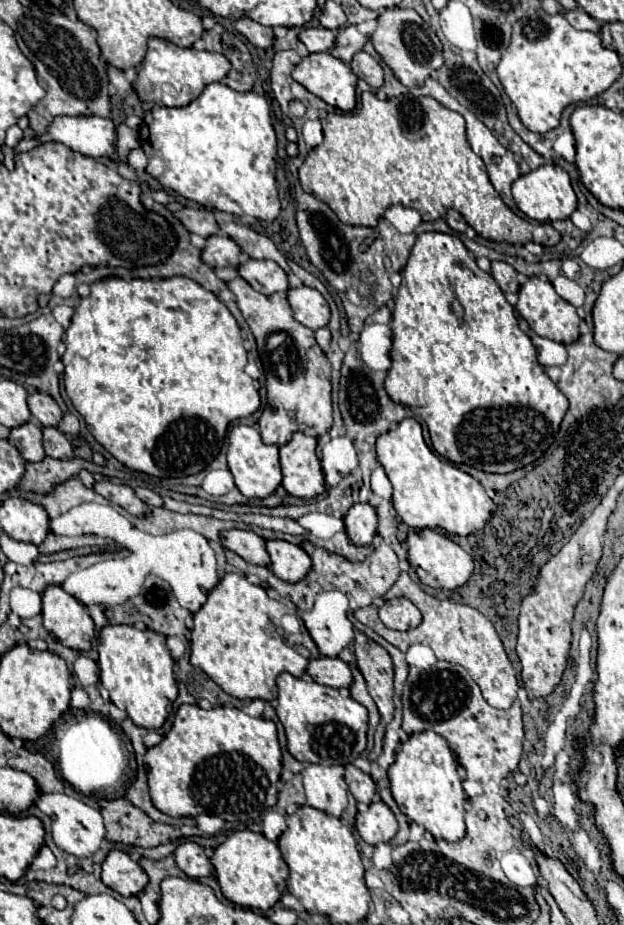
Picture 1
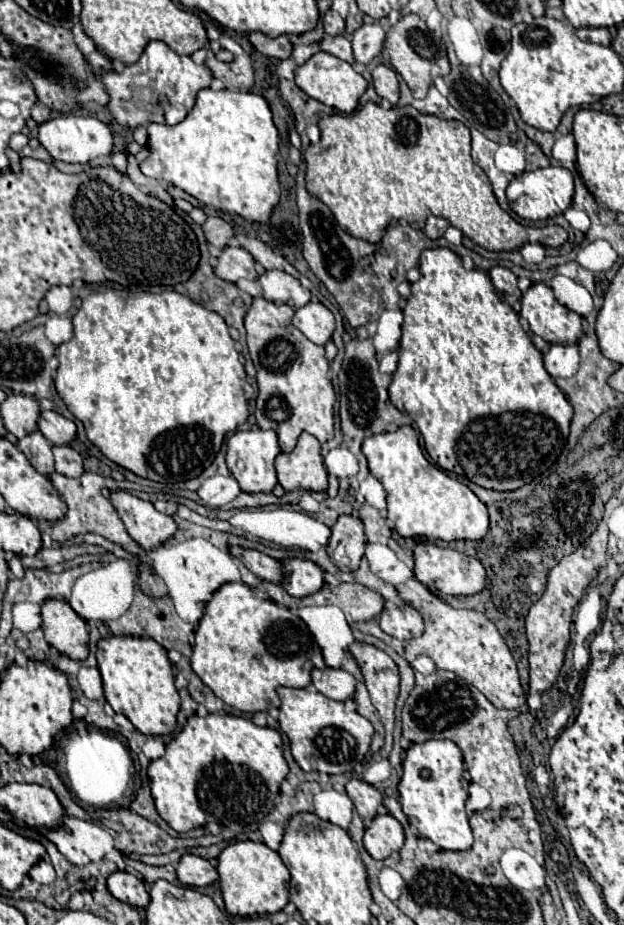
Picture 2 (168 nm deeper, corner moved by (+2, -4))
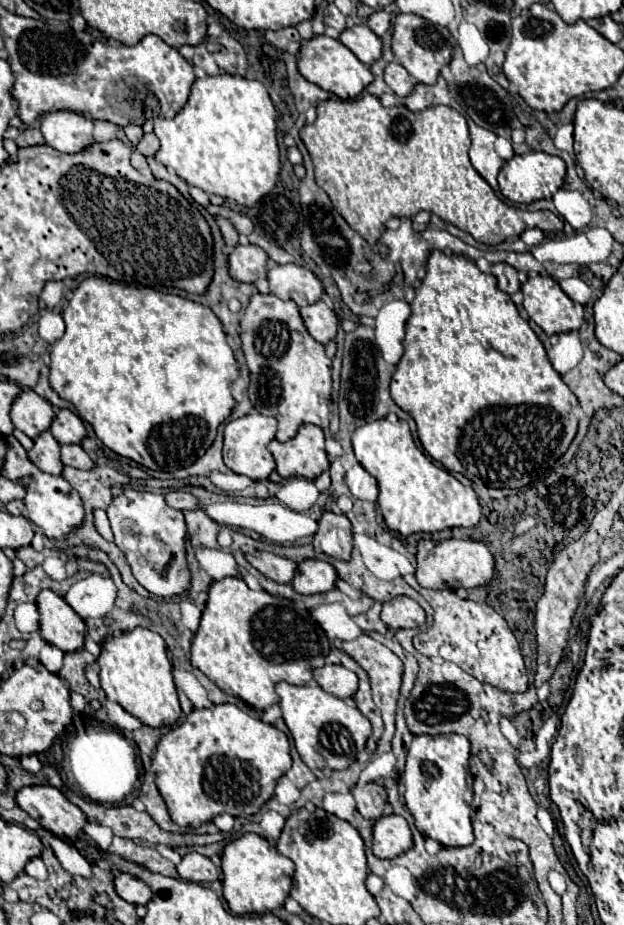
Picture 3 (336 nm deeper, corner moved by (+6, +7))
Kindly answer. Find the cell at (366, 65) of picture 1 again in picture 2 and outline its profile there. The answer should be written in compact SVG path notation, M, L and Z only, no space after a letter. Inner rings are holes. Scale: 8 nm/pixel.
M378 65L372 71L372 79L374 79L376 93L382 99L388 99L392 105L396 105L398 99L400 99L400 83L398 83L396 71L392 67L388 67L388 65Z

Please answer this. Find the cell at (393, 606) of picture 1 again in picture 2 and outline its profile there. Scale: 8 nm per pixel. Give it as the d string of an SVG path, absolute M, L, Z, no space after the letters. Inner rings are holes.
M412 605L386 607L380 615L380 627L396 639L414 639L424 633L422 615Z

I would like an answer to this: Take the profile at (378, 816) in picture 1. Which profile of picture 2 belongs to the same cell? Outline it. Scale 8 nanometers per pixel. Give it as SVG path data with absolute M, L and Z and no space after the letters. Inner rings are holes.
M376 815L364 835L364 847L374 859L388 859L404 845L404 829L392 815Z

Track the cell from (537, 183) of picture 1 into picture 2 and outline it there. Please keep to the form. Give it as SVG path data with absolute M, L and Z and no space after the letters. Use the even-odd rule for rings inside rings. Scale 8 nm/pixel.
M552 165L544 167L544 169L524 171L524 173L516 175L506 189L510 209L516 215L520 215L522 219L530 219L530 221L550 219L554 215L564 213L564 209L568 209L572 203L572 195L574 195L572 173L564 167L552 167Z

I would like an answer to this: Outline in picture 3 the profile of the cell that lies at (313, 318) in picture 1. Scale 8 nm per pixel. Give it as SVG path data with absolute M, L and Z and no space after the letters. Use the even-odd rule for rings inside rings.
M322 300L302 306L300 316L304 320L306 330L310 332L310 336L314 340L318 340L322 344L334 340L336 328L338 328L338 318L336 318L334 310L330 310Z

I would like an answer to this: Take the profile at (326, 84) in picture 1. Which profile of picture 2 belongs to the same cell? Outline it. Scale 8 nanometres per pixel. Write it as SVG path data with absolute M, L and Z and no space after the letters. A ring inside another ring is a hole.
M318 51L304 65L300 65L296 69L296 85L306 95L310 95L312 99L318 99L320 103L324 103L328 107L336 107L342 113L352 113L358 105L358 99L364 95L364 91L368 87L368 81L360 73L356 73L350 63L338 59L330 53Z

